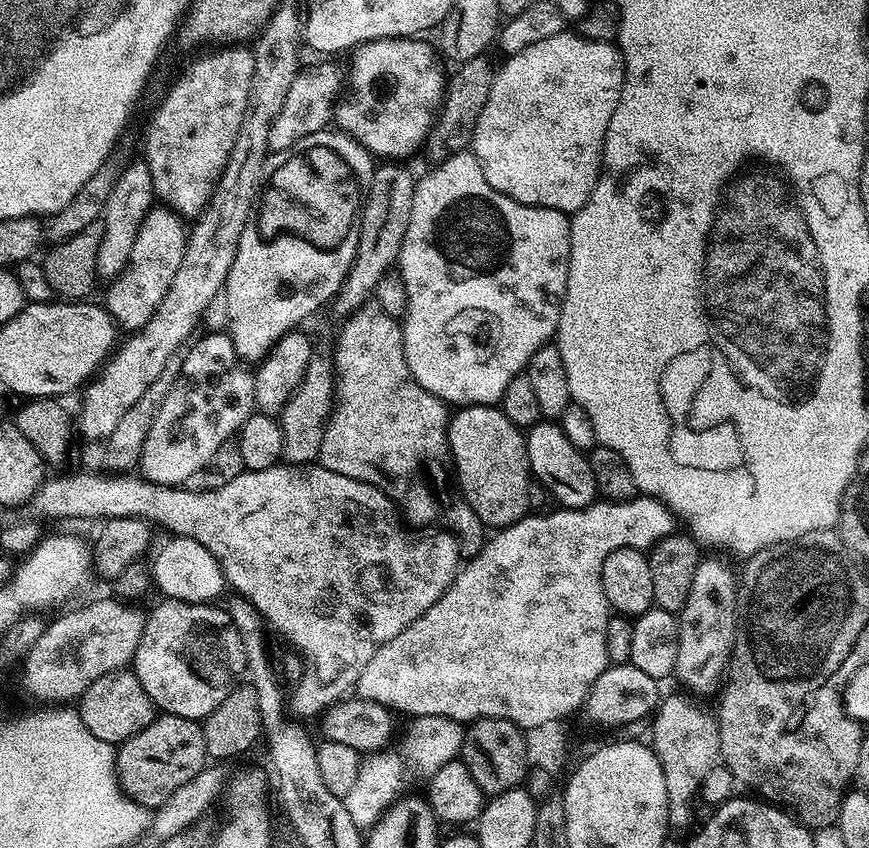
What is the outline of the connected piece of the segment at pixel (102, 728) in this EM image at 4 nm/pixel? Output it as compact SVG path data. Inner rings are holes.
M120 668L110 674L102 674L98 682L94 682L78 701L78 711L82 722L86 722L86 730L94 734L94 738L102 738L102 742L119 746L125 740L134 738L150 722L156 719L158 709L156 703L142 690L142 682L138 682L135 671Z

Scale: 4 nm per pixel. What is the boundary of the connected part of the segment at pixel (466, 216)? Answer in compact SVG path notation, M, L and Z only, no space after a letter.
M471 150L456 152L450 158L439 161L433 168L436 168L433 172L428 172L424 177L416 180L414 202L410 206L410 226L406 226L406 238L402 238L398 261L398 279L406 286L408 299L408 311L402 317L406 366L410 366L410 374L418 382L418 386L422 386L422 390L444 401L445 405L496 406L499 405L506 386L510 386L510 378L521 375L527 369L533 354L556 335L556 327L560 321L560 307L564 301L564 291L568 281L572 221L569 213L523 204L491 188L486 182L486 174L482 174L482 166L478 158Z

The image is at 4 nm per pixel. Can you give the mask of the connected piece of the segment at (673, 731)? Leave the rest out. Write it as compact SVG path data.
M665 695L651 717L651 724L650 747L656 753L666 778L668 823L673 829L684 828L692 820L692 808L688 805L692 795L695 792L697 795L706 774L710 774L720 760L720 721L688 696Z

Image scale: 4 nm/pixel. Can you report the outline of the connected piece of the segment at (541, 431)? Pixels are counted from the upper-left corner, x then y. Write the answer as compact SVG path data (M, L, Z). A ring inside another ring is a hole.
M541 419L539 424L527 429L528 467L531 475L553 496L557 505L565 508L584 508L597 499L594 474L590 470L587 455L566 438L559 423Z

